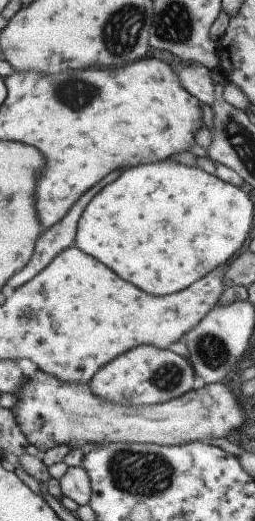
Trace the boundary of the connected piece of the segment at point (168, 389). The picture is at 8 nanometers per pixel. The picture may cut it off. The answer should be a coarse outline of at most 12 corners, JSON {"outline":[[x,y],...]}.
{"outline":[[143,345],[97,372],[92,390],[154,406],[195,389],[193,363]]}

